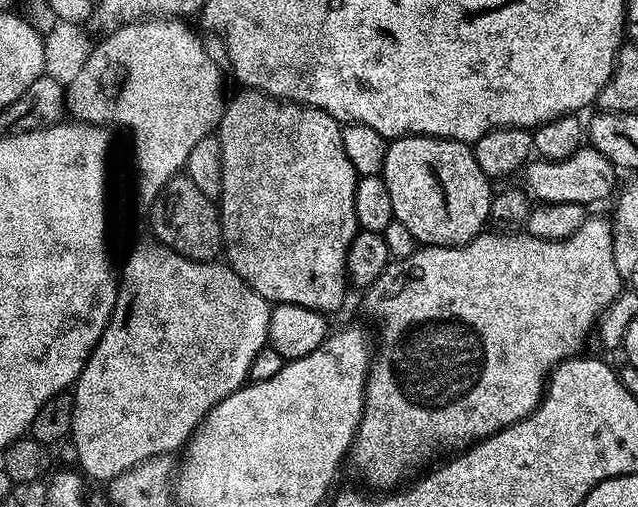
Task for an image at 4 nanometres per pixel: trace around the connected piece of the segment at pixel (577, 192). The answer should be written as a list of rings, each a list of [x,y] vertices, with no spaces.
[[[580,148],[573,156],[560,162],[528,161],[521,174],[523,177],[521,186],[539,204],[564,202],[565,204],[581,204],[590,207],[591,202],[599,202],[602,198],[607,197],[610,199],[616,193],[615,174],[617,175],[617,167],[608,158],[601,156],[593,148]]]

